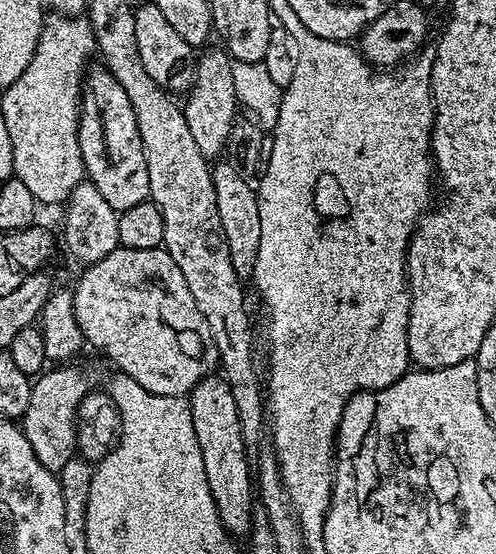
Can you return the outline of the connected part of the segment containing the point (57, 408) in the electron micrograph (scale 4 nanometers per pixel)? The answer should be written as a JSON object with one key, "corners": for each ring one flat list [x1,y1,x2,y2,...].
{"corners":[[68,367,47,368,33,382,32,400,28,402,28,411,20,418,20,428,32,451,36,451,36,459,40,459,40,463,55,475,76,457,78,408,88,392,85,375,78,369,64,368]]}

